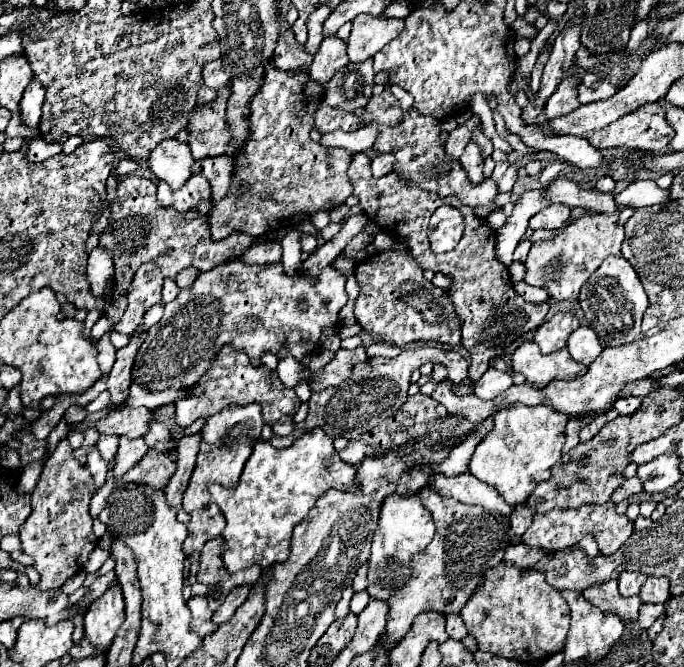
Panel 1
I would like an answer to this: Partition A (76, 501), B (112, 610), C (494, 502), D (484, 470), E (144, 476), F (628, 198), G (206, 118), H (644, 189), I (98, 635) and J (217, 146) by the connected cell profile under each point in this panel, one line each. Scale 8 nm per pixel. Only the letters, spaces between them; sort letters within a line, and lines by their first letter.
A
B I
C
D
E
F H
G J

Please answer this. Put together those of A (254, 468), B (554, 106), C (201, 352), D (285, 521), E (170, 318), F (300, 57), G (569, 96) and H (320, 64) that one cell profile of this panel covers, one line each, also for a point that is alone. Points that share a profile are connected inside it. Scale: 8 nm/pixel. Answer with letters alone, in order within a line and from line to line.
A D
B G
C E
F
H

